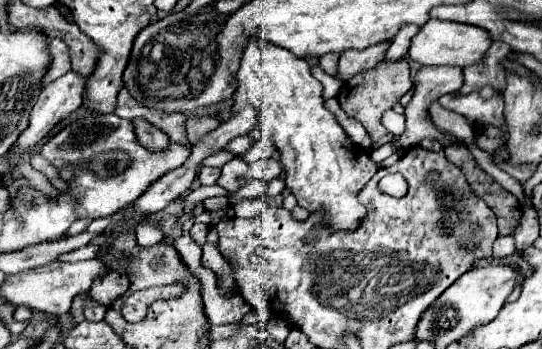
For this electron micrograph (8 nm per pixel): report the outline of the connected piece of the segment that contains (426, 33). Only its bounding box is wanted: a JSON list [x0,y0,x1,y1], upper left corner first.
[408,18,492,66]

